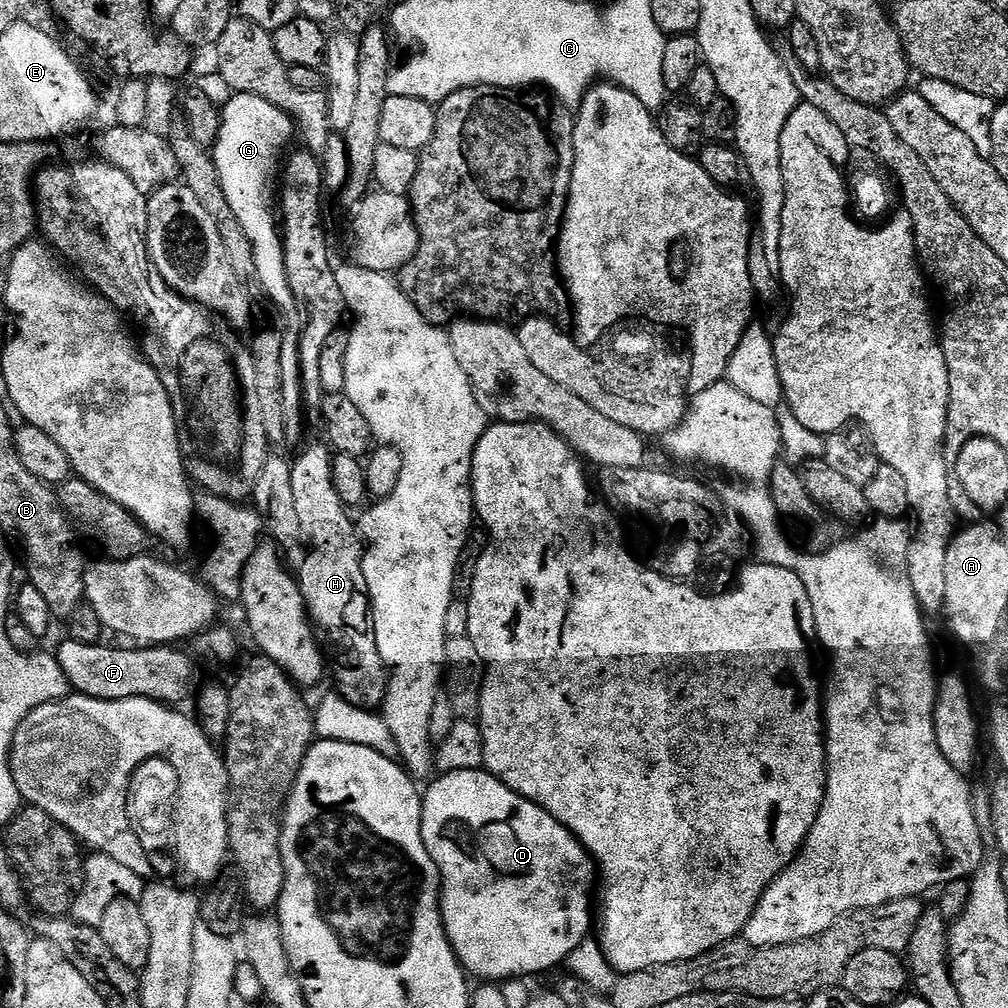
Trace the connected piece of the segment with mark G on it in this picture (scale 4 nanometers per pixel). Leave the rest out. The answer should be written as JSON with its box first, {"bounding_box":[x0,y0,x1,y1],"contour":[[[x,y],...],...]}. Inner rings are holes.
{"bounding_box":[210,92,298,318],"contour":[[[242,92],[232,94],[223,106],[217,140],[210,152],[216,163],[222,194],[226,196],[234,218],[238,218],[238,226],[242,226],[242,234],[246,234],[252,244],[254,270],[258,270],[258,278],[267,285],[267,293],[277,303],[280,318],[290,316],[298,310],[296,299],[290,290],[290,278],[286,274],[284,242],[278,227],[278,216],[274,211],[274,181],[282,164],[280,148],[286,147],[292,136],[294,140],[294,121],[291,116],[266,102],[266,98]]]}

